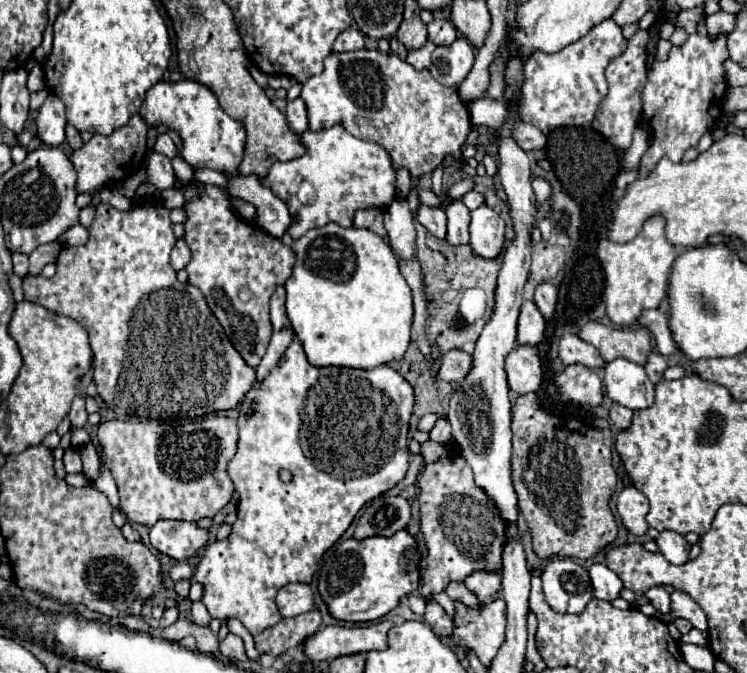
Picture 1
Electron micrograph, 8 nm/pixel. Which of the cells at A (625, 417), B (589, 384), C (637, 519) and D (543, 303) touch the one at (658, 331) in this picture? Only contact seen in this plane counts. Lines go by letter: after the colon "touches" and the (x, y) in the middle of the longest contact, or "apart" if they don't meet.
A: apart
B: apart
C: apart
D: apart

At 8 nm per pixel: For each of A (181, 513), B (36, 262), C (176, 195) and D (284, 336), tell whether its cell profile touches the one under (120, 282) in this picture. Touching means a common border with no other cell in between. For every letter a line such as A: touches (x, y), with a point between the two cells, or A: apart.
A: touches (162, 420)
B: touches (58, 254)
C: touches (164, 205)
D: touches (255, 376)

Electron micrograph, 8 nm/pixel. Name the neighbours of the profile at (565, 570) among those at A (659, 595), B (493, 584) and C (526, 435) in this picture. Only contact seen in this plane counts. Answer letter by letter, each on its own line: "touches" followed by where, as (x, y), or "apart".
A: apart
B: apart
C: touches (565, 557)

